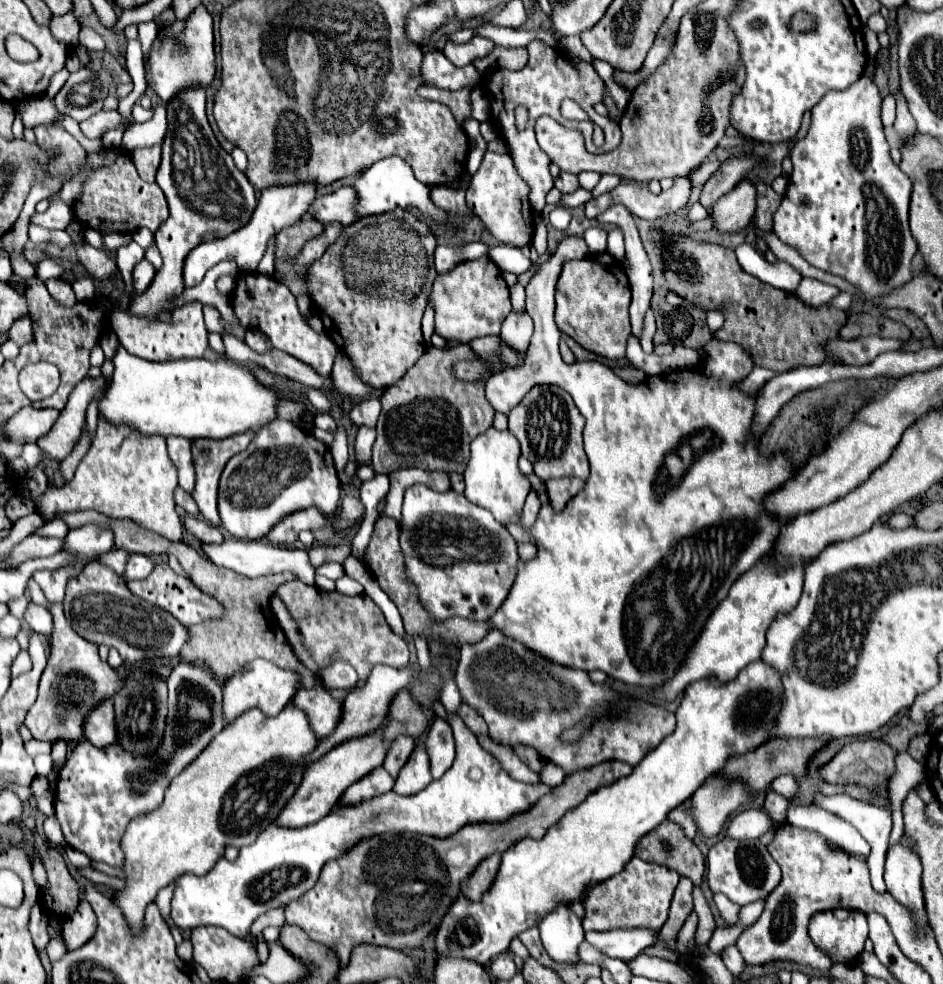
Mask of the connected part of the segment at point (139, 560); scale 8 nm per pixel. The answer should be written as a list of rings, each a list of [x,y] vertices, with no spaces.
[[[130,554],[128,562],[126,562],[126,572],[124,572],[124,580],[132,582],[132,580],[144,580],[154,568],[154,562],[144,556],[144,554]]]

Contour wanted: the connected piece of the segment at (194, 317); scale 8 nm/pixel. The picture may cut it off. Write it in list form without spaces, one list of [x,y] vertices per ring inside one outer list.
[[[186,302],[176,308],[172,314],[172,324],[160,322],[160,320],[148,320],[148,318],[136,318],[130,316],[124,310],[114,310],[110,314],[112,328],[120,340],[120,344],[134,356],[140,358],[156,358],[160,362],[164,360],[176,360],[184,354],[188,358],[202,358],[208,348],[208,330],[202,320],[202,304],[200,302]]]

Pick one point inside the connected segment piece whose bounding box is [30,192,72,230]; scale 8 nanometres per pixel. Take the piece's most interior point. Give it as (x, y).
(59, 214)

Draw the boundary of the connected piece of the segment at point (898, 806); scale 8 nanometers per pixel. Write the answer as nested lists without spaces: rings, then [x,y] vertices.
[[[900,752],[896,756],[896,774],[894,780],[890,781],[890,798],[892,800],[892,819],[893,827],[890,834],[889,847],[894,845],[902,836],[904,822],[902,806],[908,790],[918,784],[924,778],[926,768],[912,760],[912,756],[908,756],[908,752]]]

